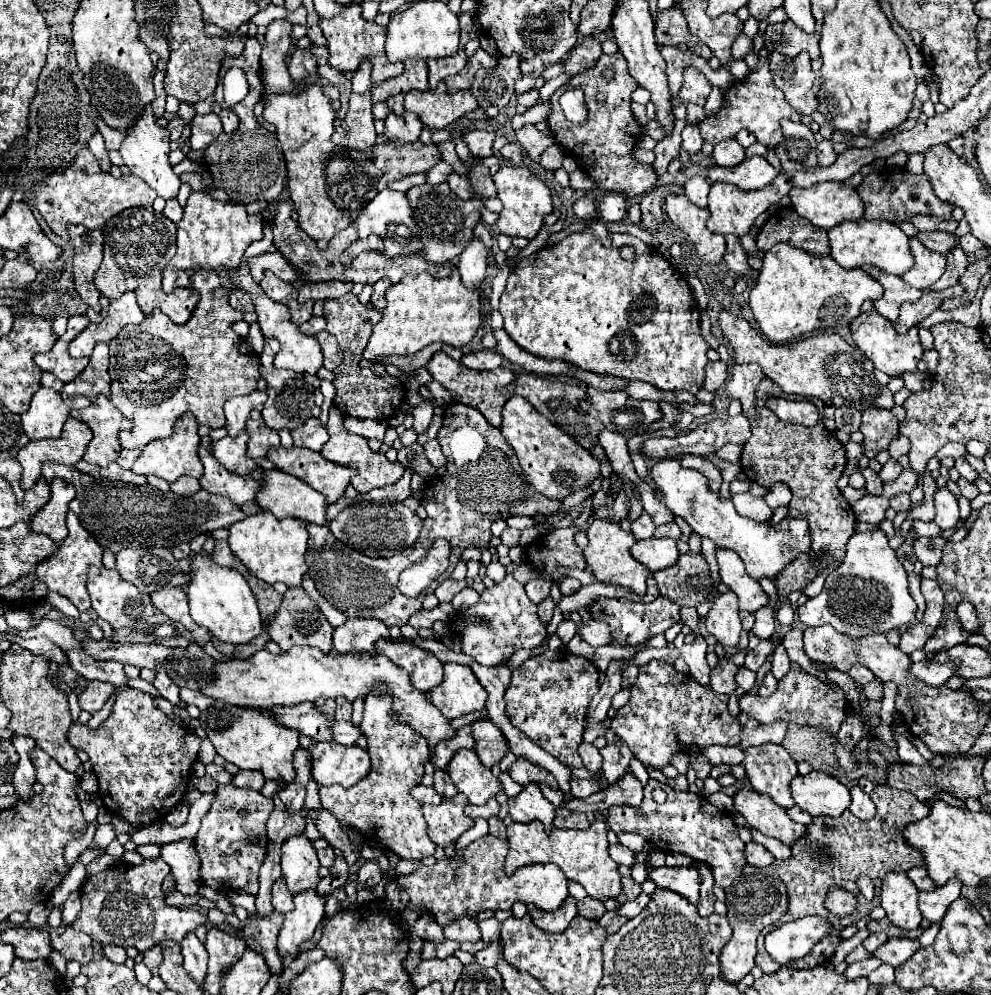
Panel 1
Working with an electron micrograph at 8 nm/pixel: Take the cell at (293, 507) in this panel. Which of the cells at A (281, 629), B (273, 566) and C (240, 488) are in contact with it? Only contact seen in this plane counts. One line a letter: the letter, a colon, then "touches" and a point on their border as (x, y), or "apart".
A: apart
B: touches (283, 518)
C: touches (258, 489)

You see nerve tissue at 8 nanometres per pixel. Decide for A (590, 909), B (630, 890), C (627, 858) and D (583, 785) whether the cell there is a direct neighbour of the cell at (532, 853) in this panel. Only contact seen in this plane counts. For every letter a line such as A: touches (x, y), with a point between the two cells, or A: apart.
A: touches (594, 898)
B: touches (620, 889)
C: touches (611, 856)
D: apart

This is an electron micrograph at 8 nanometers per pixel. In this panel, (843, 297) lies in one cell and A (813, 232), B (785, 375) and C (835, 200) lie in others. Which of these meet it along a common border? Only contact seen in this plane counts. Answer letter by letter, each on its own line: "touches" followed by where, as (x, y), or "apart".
A: touches (798, 248)
B: touches (790, 339)
C: apart

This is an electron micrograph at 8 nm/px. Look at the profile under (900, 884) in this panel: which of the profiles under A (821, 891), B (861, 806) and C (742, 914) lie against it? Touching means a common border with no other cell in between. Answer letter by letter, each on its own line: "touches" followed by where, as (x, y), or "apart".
A: touches (888, 873)
B: apart
C: apart

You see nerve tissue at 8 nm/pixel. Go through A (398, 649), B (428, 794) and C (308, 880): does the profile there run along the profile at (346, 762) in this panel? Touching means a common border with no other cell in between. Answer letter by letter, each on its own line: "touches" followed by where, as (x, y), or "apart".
A: apart
B: apart
C: apart

